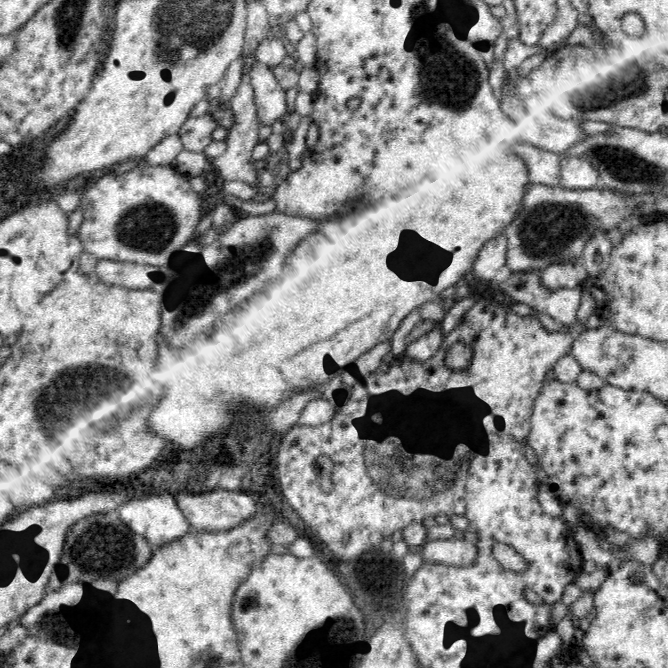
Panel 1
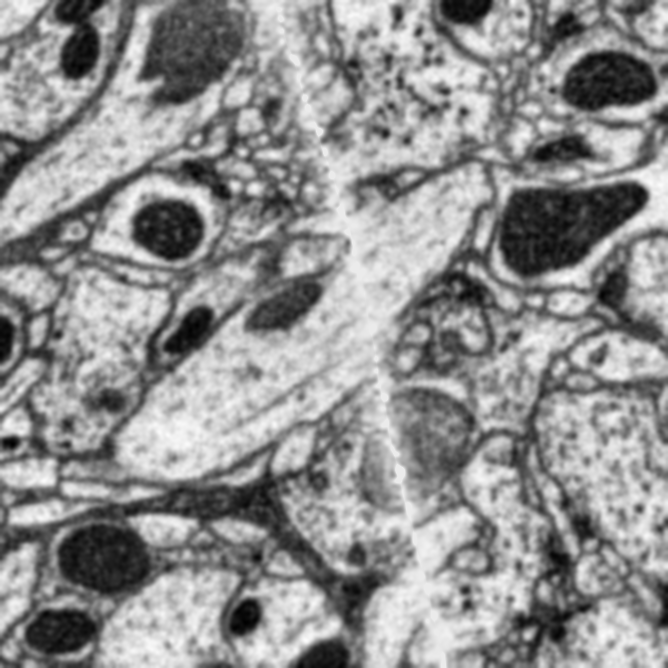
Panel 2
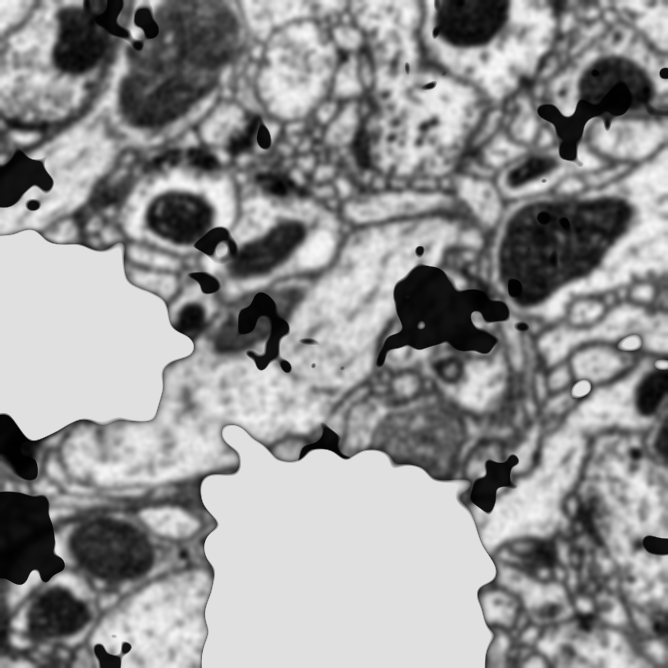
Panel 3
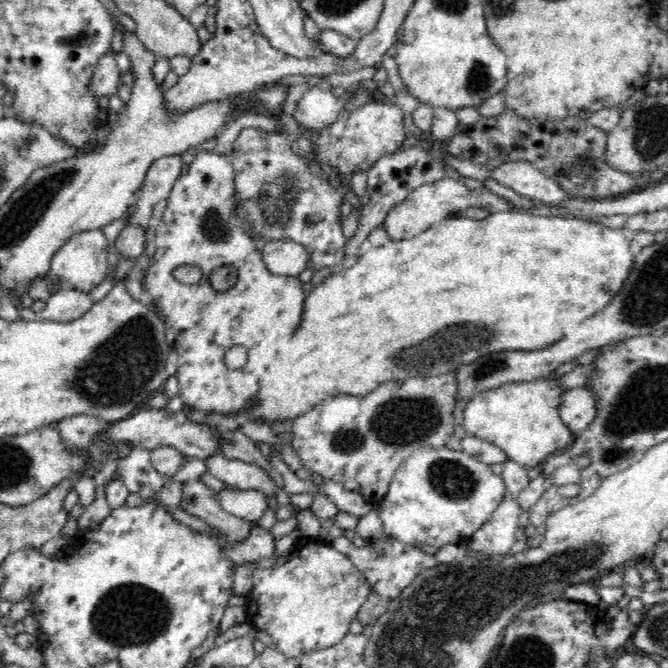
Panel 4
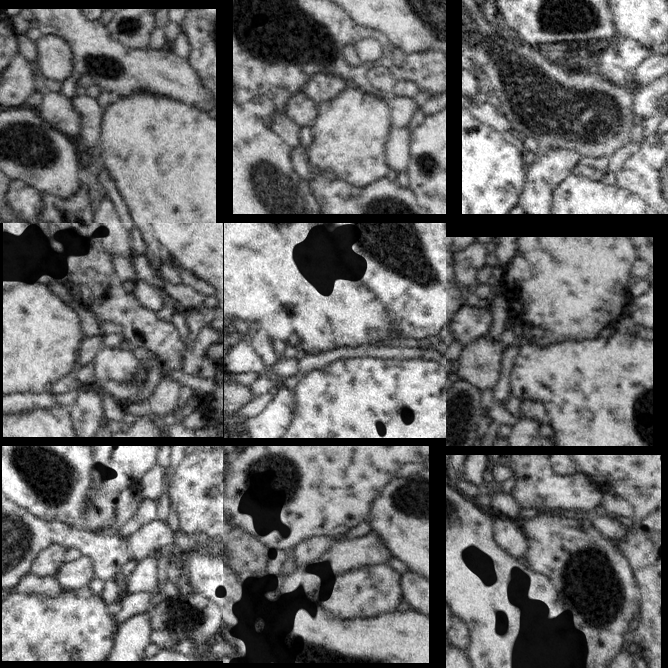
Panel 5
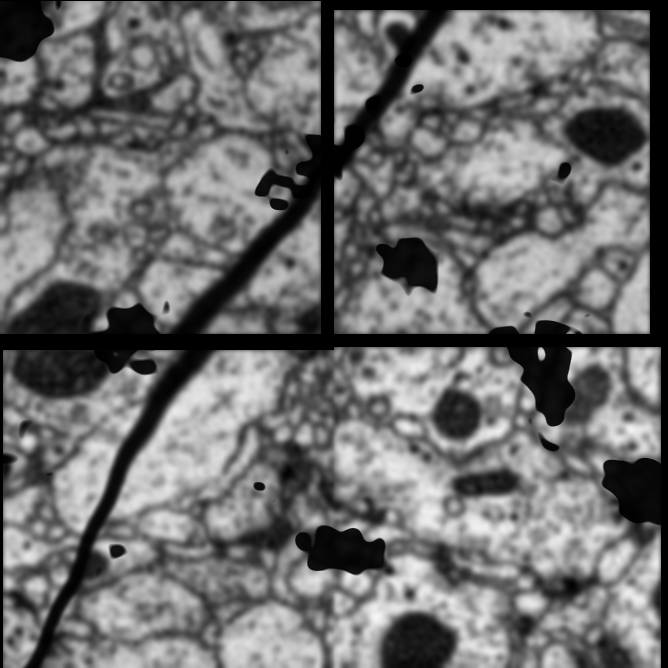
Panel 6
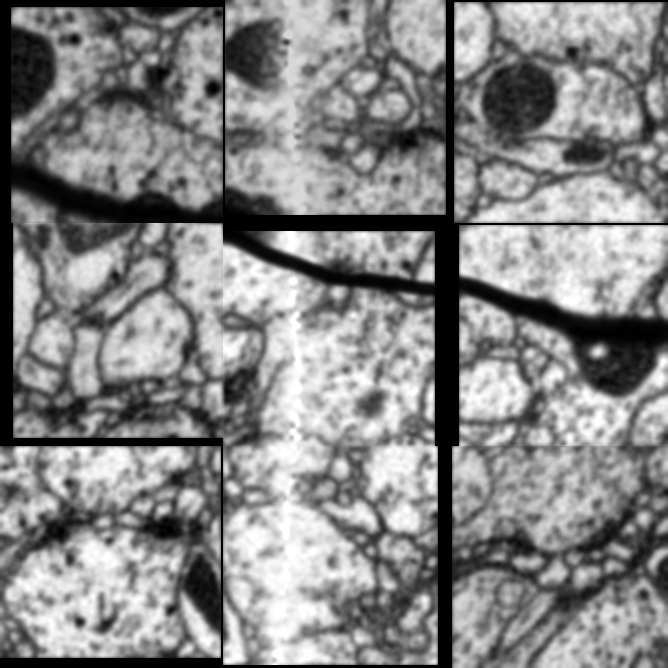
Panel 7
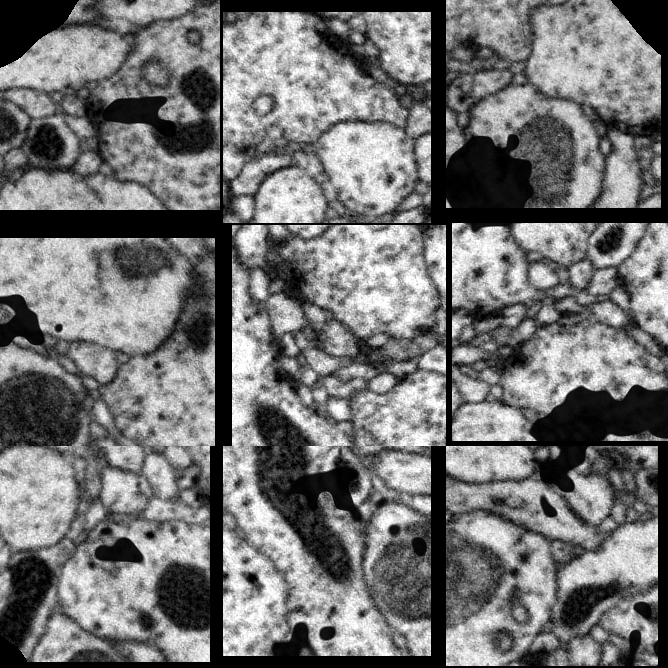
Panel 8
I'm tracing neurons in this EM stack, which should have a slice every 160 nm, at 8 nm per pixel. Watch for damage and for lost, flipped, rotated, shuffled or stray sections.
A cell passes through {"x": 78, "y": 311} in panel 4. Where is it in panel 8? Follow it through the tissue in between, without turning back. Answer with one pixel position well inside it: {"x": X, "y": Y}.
{"x": 590, "y": 497}

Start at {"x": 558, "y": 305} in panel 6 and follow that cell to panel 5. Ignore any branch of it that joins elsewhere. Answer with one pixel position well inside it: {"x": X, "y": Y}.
{"x": 346, "y": 555}

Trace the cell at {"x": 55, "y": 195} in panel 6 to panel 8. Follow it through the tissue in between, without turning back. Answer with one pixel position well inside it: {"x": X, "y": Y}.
{"x": 63, "y": 60}

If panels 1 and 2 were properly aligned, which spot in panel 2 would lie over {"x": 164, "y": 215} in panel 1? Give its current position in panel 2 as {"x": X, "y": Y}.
{"x": 174, "y": 218}

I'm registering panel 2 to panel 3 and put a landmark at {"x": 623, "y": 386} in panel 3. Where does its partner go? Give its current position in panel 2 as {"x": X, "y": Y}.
{"x": 621, "y": 378}

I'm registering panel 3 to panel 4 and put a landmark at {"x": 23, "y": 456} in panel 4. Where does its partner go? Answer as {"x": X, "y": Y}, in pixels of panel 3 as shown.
{"x": 614, "y": 151}

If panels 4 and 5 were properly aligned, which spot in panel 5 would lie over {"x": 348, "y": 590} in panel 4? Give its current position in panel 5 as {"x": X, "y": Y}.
{"x": 576, "y": 202}

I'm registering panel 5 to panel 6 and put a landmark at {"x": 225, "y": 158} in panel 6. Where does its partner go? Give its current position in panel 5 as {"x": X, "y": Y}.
{"x": 507, "y": 171}

